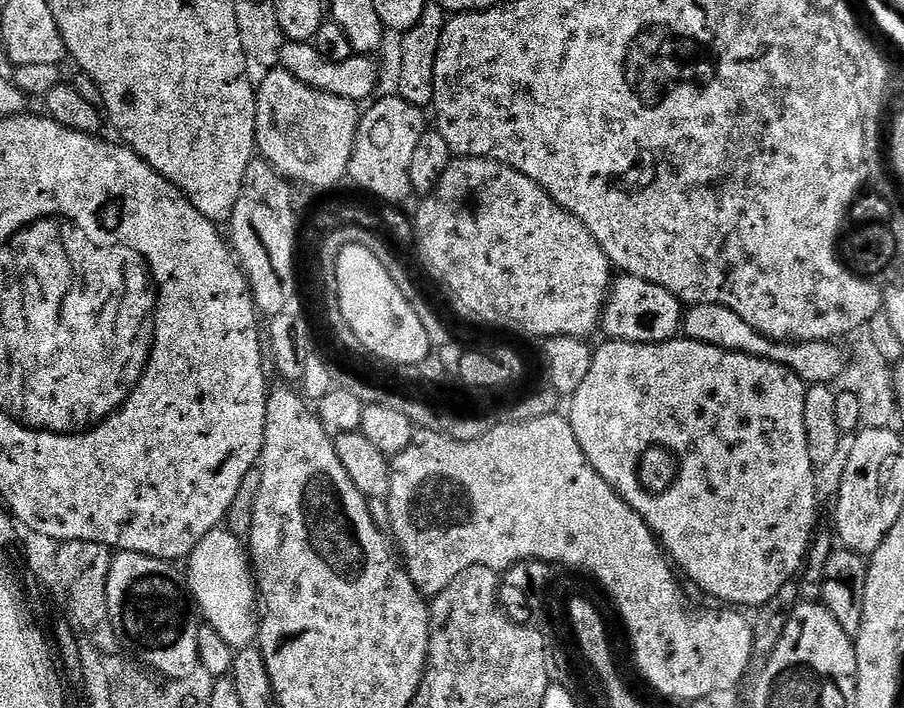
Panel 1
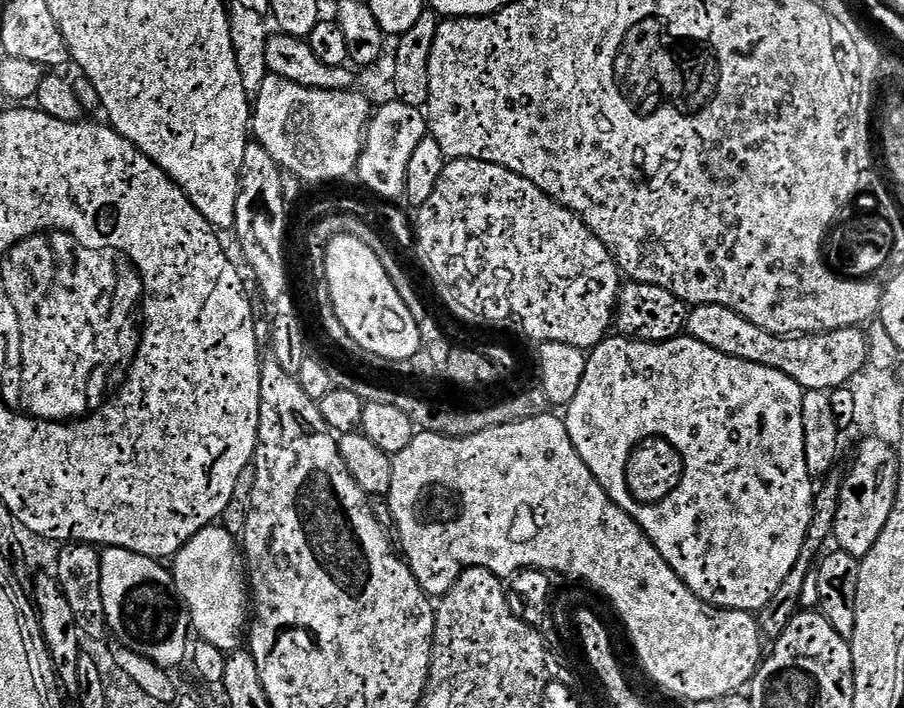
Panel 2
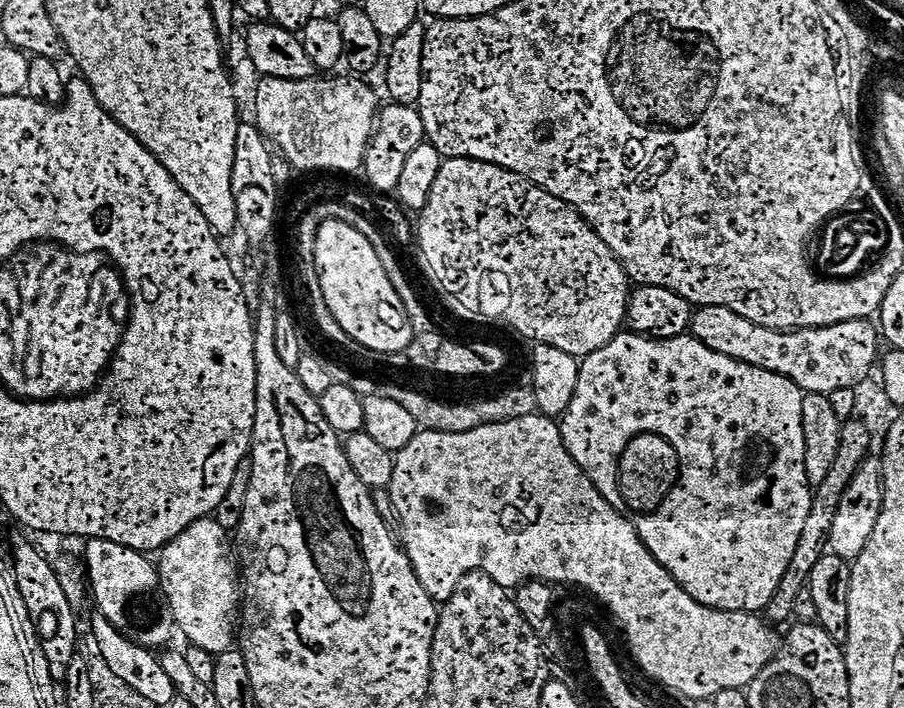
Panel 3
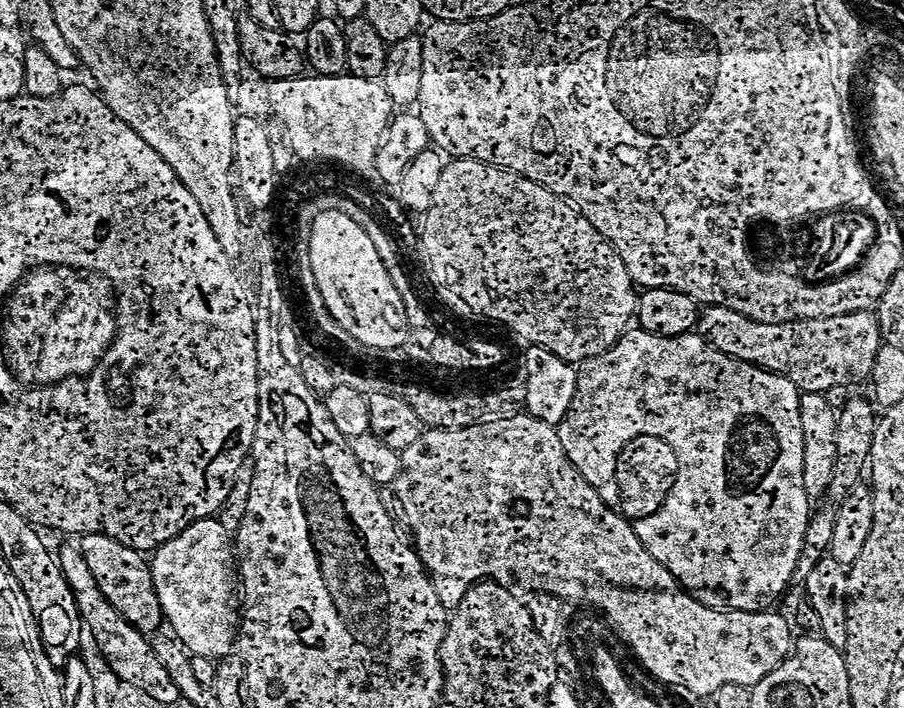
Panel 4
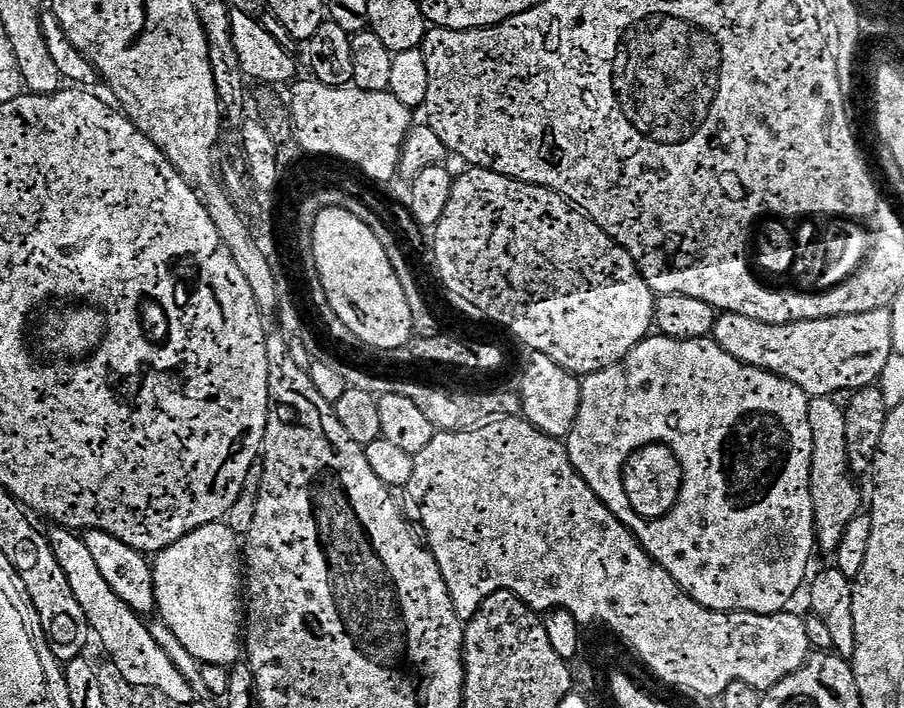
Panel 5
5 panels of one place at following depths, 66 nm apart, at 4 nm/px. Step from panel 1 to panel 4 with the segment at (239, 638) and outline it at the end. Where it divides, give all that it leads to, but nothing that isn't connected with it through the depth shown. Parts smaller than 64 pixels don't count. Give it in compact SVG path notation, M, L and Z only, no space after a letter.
M209 518L207 520L200 520L196 524L191 524L187 530L180 533L180 535L175 536L175 538L170 542L163 544L161 548L156 549L150 560L152 581L156 587L158 602L162 602L162 610L164 611L165 621L167 621L167 623L170 625L170 628L172 624L173 630L176 631L177 638L189 648L187 651L191 653L193 657L201 656L201 658L204 660L216 660L215 662L223 661L225 658L233 655L236 647L238 629L241 625L241 605L238 603L238 561L234 547L234 536L231 531L228 533L228 528L226 525L219 524L218 521L219 519Z

